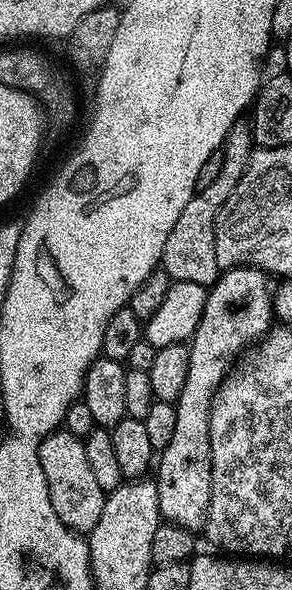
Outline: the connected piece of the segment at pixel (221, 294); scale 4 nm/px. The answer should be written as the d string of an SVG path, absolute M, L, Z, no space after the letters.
M230 268L222 271L208 289L203 316L189 344L187 382L183 382L183 394L175 401L175 431L171 442L160 449L155 464L162 521L190 530L204 529L211 502L211 406L217 387L238 363L237 355L256 345L274 327L275 288L272 283L269 285L269 280L259 268Z

